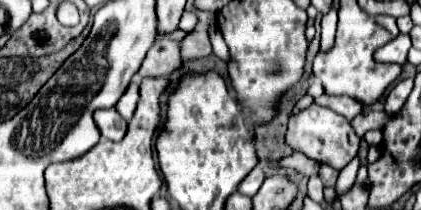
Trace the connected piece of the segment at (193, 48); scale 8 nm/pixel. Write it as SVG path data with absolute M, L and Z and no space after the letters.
M199 20L197 28L181 40L181 54L185 60L205 58L213 52L213 46L209 40L209 28L211 28L209 20Z

